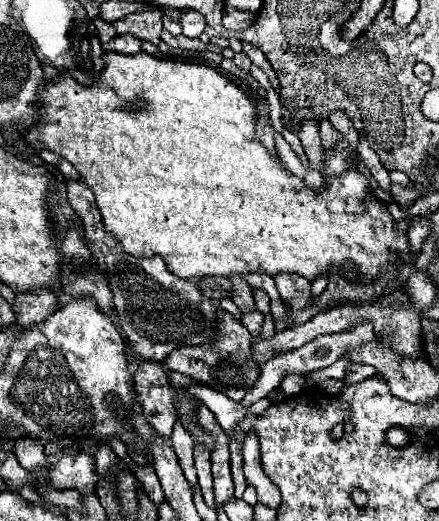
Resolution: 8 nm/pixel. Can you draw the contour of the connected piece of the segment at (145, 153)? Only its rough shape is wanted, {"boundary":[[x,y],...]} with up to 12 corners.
{"boundary":[[104,52],[22,132],[180,278],[410,252],[368,180],[314,192],[204,64]]}

